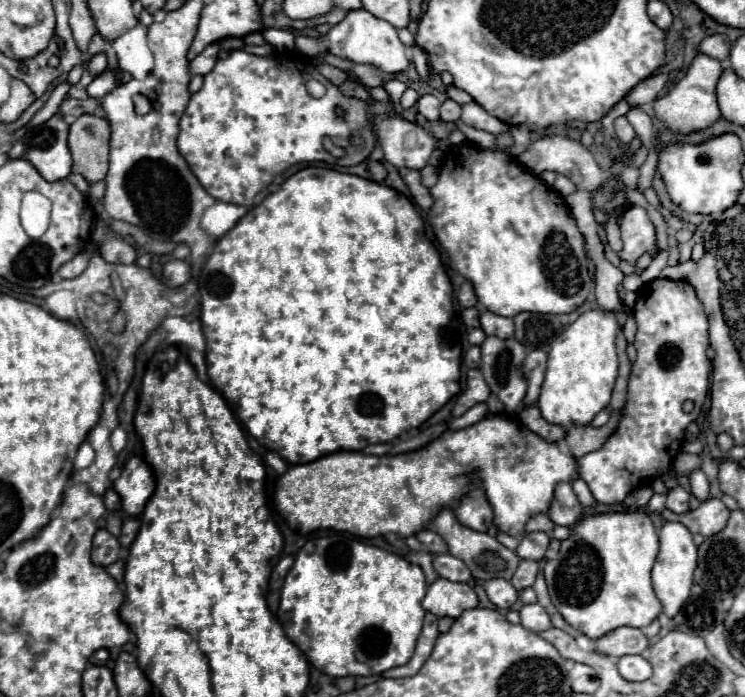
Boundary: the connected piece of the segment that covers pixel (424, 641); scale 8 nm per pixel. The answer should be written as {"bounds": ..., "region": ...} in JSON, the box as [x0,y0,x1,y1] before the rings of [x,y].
{"bounds":[384,613,438,677],"region":[[[426,613],[424,627],[422,627],[422,633],[418,637],[416,651],[414,651],[412,659],[406,665],[402,665],[402,667],[386,671],[384,677],[410,677],[410,675],[418,673],[420,667],[424,665],[424,661],[430,657],[436,639],[438,639],[438,617],[434,617],[432,613]]]}

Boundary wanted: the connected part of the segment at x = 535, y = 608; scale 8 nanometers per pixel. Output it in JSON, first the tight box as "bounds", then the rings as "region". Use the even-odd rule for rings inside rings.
{"bounds":[520,603,552,633],"region":[[[538,603],[532,605],[524,605],[520,609],[520,617],[522,617],[522,625],[534,633],[542,633],[546,629],[552,627],[548,613],[544,611],[544,607],[540,607]]]}

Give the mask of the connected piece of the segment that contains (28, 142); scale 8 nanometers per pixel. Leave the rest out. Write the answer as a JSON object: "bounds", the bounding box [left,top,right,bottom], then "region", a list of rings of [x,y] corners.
{"bounds":[8,113,72,181],"region":[[[56,113],[46,123],[32,127],[24,137],[14,141],[8,157],[30,161],[46,181],[60,181],[66,179],[72,169],[66,139],[68,123]]]}

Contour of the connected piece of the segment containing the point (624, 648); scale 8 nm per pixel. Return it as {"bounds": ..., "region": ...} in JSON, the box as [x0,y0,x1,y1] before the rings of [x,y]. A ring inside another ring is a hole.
{"bounds":[598,627,648,657],"region":[[[618,627],[608,635],[600,637],[598,651],[604,655],[624,657],[624,655],[640,655],[648,649],[648,637],[636,627]]]}

